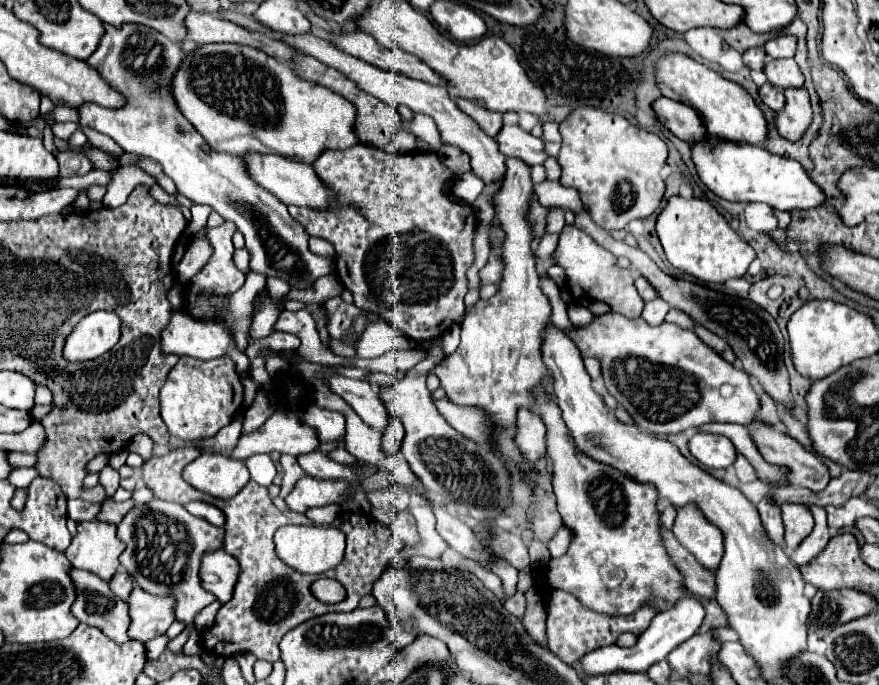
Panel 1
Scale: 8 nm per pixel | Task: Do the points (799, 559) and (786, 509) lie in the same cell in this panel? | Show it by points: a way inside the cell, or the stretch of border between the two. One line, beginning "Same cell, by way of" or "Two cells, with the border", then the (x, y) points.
Two cells, with the border (799, 546), (812, 532), (813, 519), (809, 506)

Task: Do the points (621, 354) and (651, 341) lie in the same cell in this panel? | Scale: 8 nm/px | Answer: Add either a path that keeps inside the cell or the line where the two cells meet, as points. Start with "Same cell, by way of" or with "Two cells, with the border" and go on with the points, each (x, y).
Same cell, by way of (634, 336)

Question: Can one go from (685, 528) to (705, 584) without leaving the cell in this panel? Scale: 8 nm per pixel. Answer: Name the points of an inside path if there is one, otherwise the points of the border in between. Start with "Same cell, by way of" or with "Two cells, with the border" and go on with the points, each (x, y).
Two cells, with the border (672, 531), (676, 539), (693, 554), (694, 559), (697, 559), (698, 563), (708, 568), (708, 571), (716, 571)

